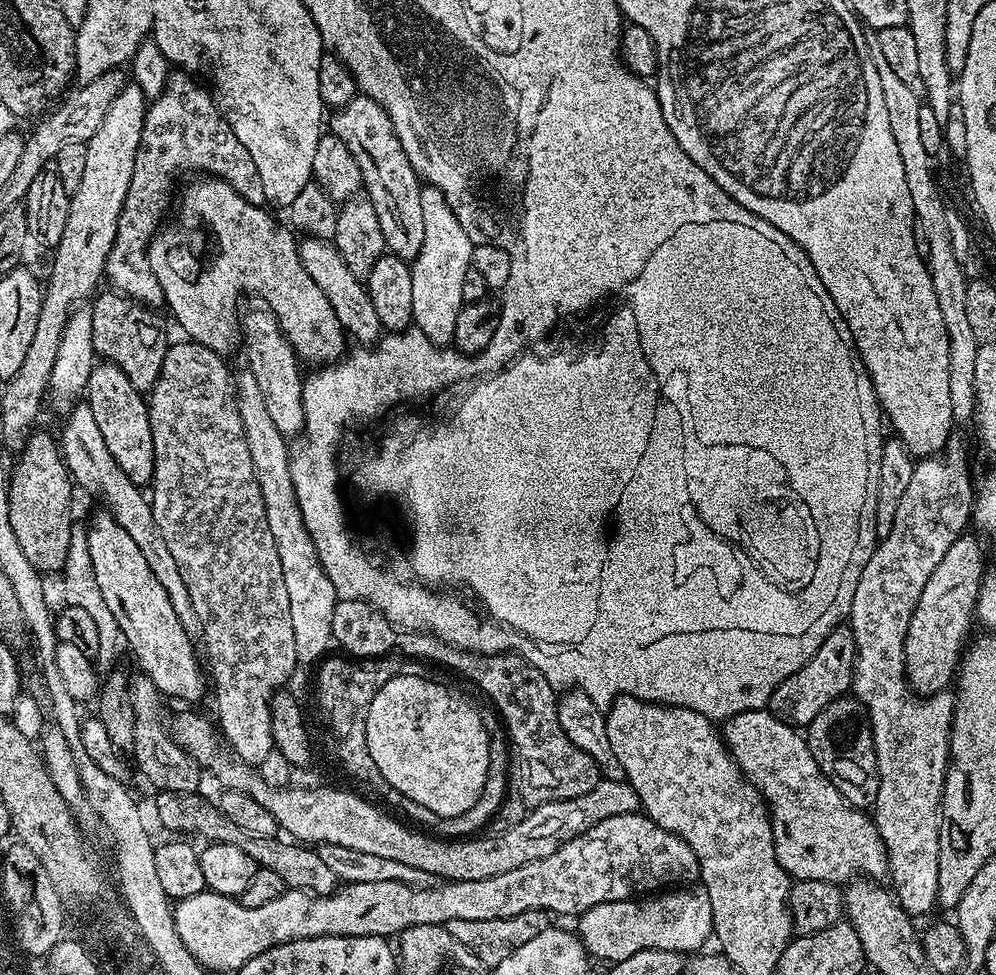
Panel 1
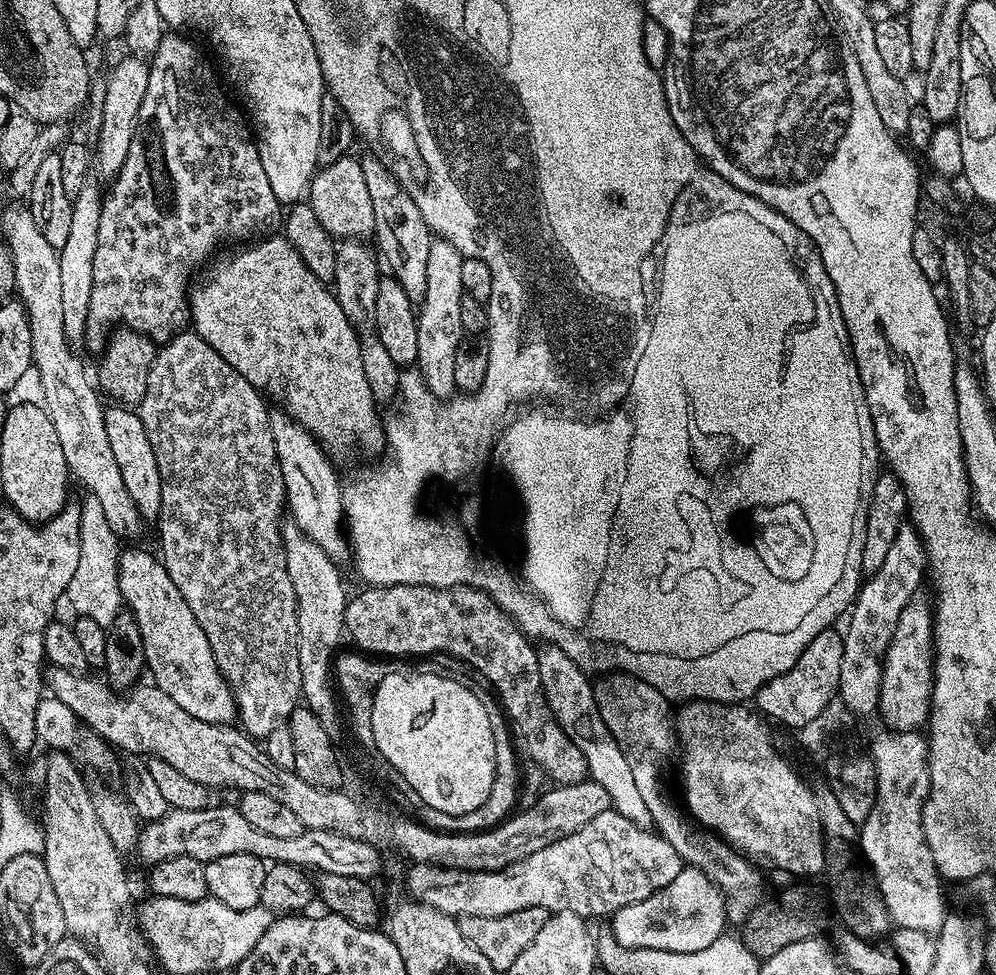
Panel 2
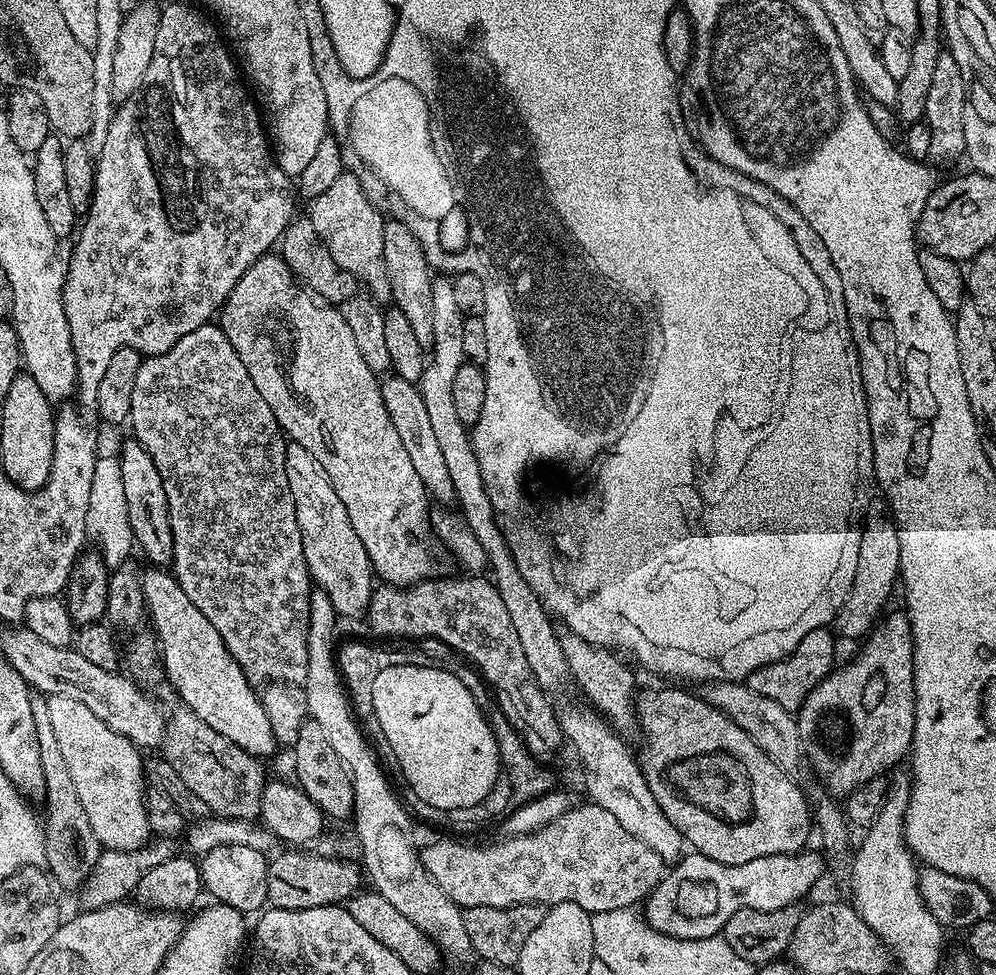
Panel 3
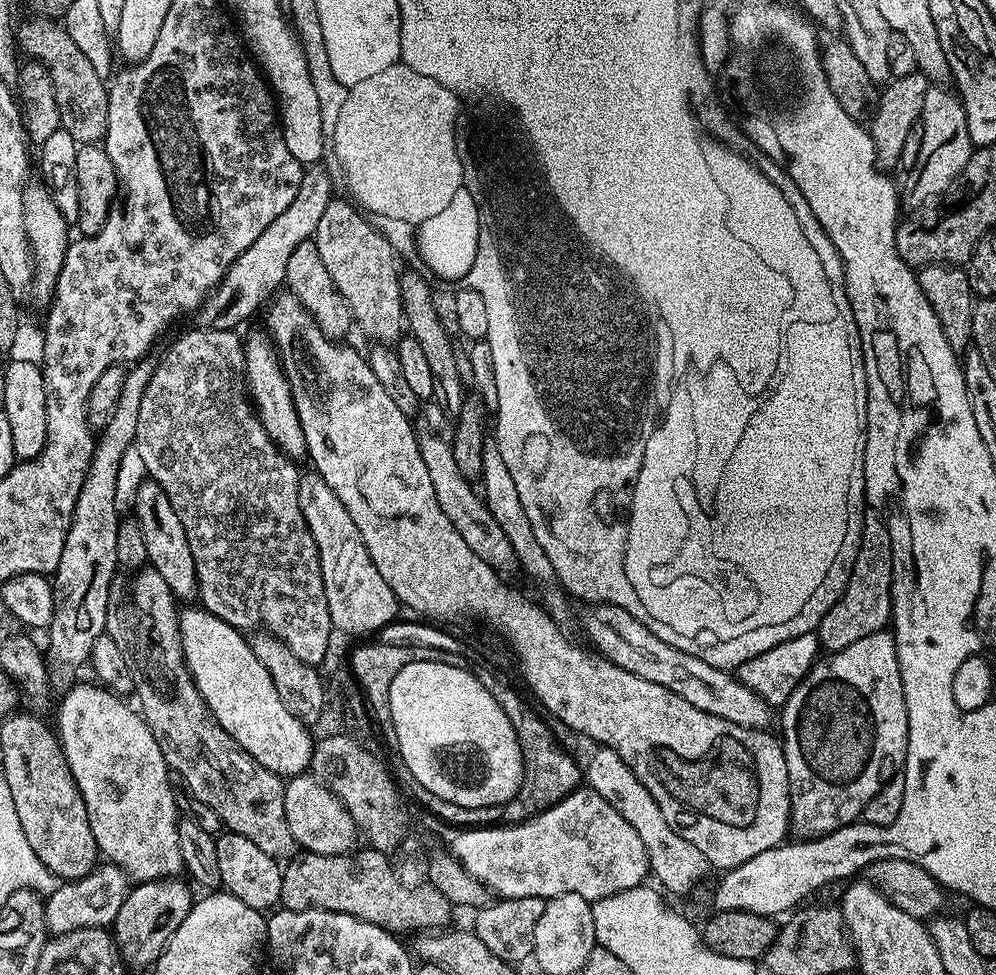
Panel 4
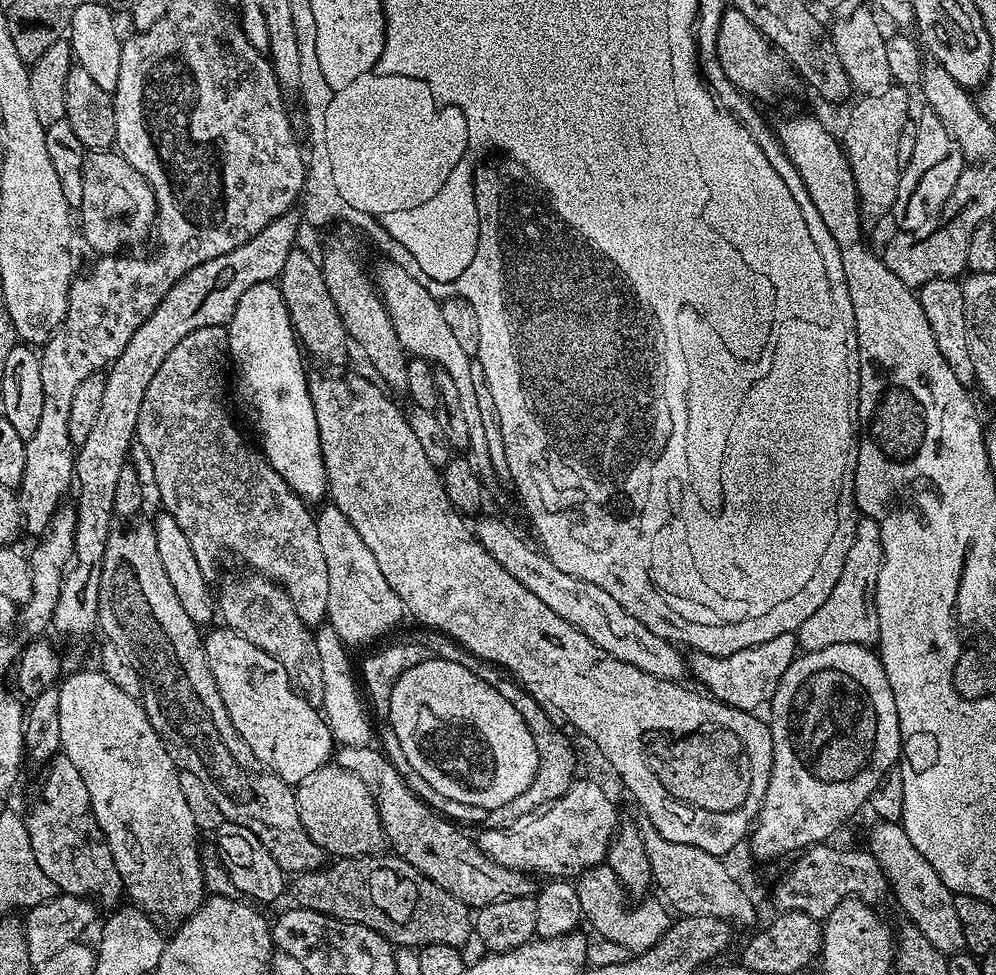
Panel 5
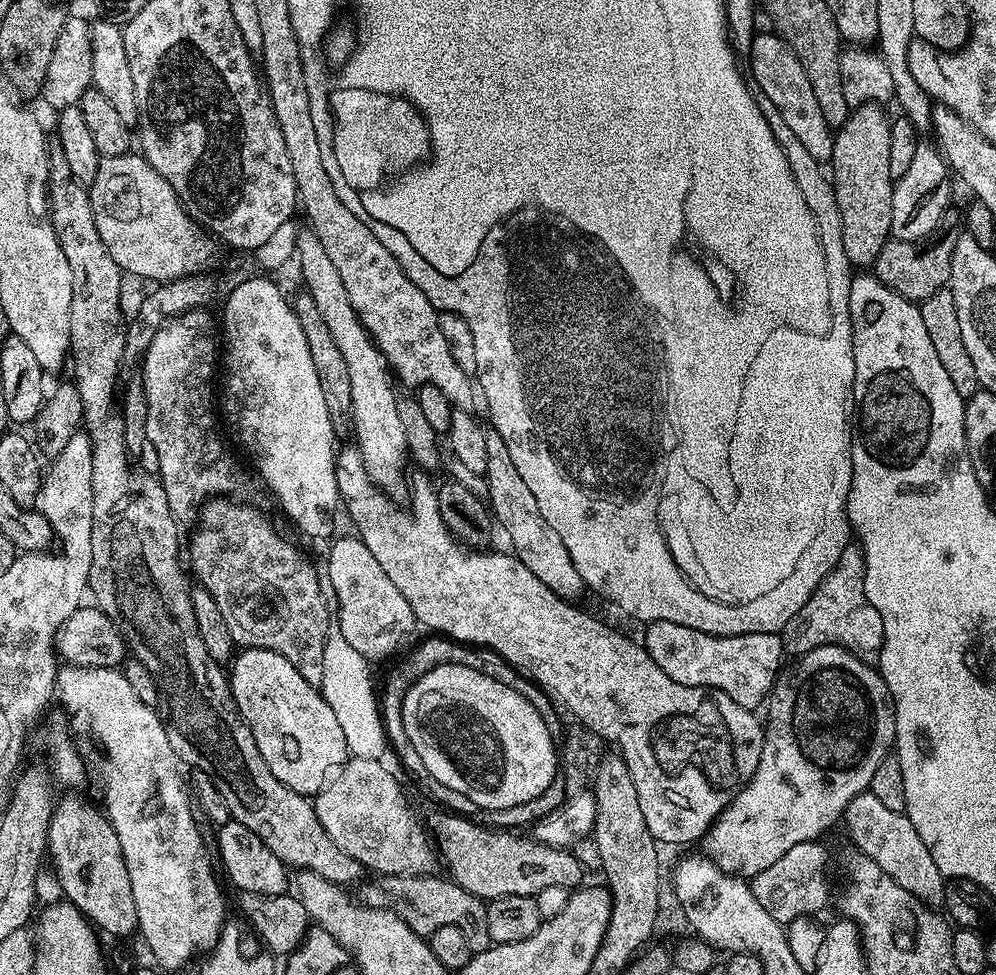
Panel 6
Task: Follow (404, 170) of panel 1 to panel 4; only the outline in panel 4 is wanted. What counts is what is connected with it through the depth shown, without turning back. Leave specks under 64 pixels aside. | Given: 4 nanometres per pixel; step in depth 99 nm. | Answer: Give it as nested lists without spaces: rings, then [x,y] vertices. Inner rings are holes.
[[[411,270],[401,271],[400,289],[402,290],[402,310],[404,311],[404,323],[407,331],[422,346],[422,351],[430,361],[430,374],[434,374],[435,399],[449,414],[459,412],[464,401],[466,389],[460,381],[460,368],[456,365],[456,352],[452,349],[452,340],[440,321],[440,312],[432,301],[432,288],[425,277]]]

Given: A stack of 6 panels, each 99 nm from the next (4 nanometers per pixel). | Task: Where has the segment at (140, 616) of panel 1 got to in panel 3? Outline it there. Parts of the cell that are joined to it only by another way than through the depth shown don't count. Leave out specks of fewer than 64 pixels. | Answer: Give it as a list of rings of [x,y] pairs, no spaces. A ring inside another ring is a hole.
[[[160,566],[149,569],[141,578],[145,606],[150,622],[152,618],[154,635],[160,641],[160,658],[164,661],[164,674],[173,693],[187,708],[194,710],[206,726],[218,730],[222,738],[234,742],[243,752],[257,758],[274,755],[278,743],[270,720],[266,718],[264,701],[246,678],[242,666],[238,666],[230,650],[226,650],[226,642],[222,642],[218,630],[214,630],[214,626],[206,622],[206,614],[186,598],[171,571]]]

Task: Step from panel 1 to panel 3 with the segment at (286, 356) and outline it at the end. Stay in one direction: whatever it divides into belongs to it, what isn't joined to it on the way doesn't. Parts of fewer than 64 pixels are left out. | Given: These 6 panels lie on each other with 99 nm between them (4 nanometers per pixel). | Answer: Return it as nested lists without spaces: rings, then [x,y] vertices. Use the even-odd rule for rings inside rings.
[[[294,443],[288,444],[286,450],[286,478],[290,482],[290,494],[294,498],[294,506],[298,514],[298,530],[302,530],[302,546],[306,554],[306,566],[312,575],[319,591],[330,598],[337,617],[360,616],[363,617],[368,610],[368,603],[374,591],[374,573],[372,563],[366,554],[366,546],[362,546],[362,538],[354,534],[354,526],[350,526],[350,514],[346,514],[346,506],[342,506],[342,498],[334,494],[334,486],[330,478],[318,466],[318,458],[305,450],[303,446]]]

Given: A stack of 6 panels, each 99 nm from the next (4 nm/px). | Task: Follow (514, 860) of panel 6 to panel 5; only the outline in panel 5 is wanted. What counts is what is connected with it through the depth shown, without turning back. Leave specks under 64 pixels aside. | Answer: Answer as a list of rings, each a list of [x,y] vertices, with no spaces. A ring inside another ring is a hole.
[[[337,747],[334,764],[335,767],[350,770],[355,776],[362,778],[362,782],[366,782],[368,789],[375,795],[376,809],[391,851],[401,860],[410,862],[410,866],[430,878],[430,882],[454,894],[454,898],[467,904],[469,909],[475,910],[511,896],[530,896],[537,891],[537,881],[529,873],[507,868],[491,860],[481,850],[479,843],[463,832],[463,827],[433,811],[420,800],[379,747]]]

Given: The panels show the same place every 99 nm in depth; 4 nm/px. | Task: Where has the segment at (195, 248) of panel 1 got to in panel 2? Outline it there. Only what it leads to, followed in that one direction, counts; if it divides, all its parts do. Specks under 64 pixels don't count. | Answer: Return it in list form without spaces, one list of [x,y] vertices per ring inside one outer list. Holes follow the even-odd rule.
[[[280,234],[271,236],[257,239],[255,242],[241,247],[244,248],[241,252],[236,252],[233,256],[218,261],[212,268],[212,277],[202,281],[197,288],[195,285],[191,289],[191,327],[196,335],[206,342],[210,342],[210,346],[214,346],[214,350],[218,350],[218,354],[222,354],[222,358],[226,358],[226,362],[230,362],[230,366],[234,366],[234,370],[238,370],[238,374],[242,374],[242,378],[246,378],[246,382],[250,382],[255,388],[260,389],[265,397],[273,396],[274,399],[280,400],[279,407],[295,418],[329,453],[344,452],[347,448],[354,447],[355,444],[360,448],[381,447],[383,449],[386,444],[386,428],[383,423],[380,425],[380,412],[376,409],[378,398],[370,390],[370,382],[366,382],[366,370],[362,370],[361,337],[358,335],[357,329],[353,328],[352,323],[346,318],[335,291],[325,281],[318,279],[310,270],[310,266],[306,266],[306,262],[302,262],[302,254],[298,254],[298,250],[294,250],[290,241],[284,239]]]

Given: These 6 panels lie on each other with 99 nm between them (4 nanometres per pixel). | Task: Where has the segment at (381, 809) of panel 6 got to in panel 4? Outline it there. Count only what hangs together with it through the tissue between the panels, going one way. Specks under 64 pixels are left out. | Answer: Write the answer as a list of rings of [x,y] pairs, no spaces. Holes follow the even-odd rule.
[[[311,774],[291,777],[285,783],[284,814],[286,826],[290,826],[293,841],[299,847],[301,844],[304,852],[339,856],[353,847],[351,846],[352,836],[357,835],[355,824],[340,804],[340,800]]]

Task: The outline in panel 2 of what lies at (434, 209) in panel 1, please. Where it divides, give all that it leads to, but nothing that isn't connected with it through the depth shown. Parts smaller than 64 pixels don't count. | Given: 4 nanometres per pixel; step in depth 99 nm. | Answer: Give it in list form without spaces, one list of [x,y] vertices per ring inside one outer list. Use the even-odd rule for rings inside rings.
[[[441,238],[433,239],[430,246],[430,262],[426,262],[426,294],[418,304],[418,358],[416,364],[424,385],[433,397],[448,396],[457,391],[454,382],[454,357],[458,354],[458,346],[466,339],[462,326],[462,298],[466,295],[462,286],[462,262],[465,257],[450,243]]]

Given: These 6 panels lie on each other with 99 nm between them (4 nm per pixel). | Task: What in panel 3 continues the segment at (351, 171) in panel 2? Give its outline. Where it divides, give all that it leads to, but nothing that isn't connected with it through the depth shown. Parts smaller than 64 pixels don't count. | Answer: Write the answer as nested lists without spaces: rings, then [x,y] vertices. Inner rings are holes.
[[[346,170],[330,185],[330,190],[326,190],[316,200],[311,201],[310,208],[312,208],[310,218],[314,222],[314,230],[318,230],[318,238],[322,238],[326,250],[330,250],[330,258],[334,258],[334,262],[338,262],[345,277],[352,279],[353,276],[360,283],[357,285],[363,286],[377,304],[387,305],[391,301],[392,295],[390,294],[390,278],[386,274],[386,258],[382,254],[385,217],[380,209],[372,204],[370,197],[363,192],[362,182],[353,172]]]

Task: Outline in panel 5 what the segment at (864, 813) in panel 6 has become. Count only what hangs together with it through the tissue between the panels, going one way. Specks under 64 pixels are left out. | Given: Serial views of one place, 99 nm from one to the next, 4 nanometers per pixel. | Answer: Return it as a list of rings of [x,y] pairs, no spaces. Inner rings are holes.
[[[876,822],[873,825],[866,848],[885,872],[885,878],[894,889],[894,896],[896,892],[897,902],[908,915],[907,919],[915,928],[922,930],[926,940],[938,951],[945,954],[965,951],[962,922],[958,919],[958,910],[954,910],[956,896],[948,889],[946,882],[942,882],[934,866],[930,866],[930,862],[914,850],[914,842],[906,838],[903,824]]]

